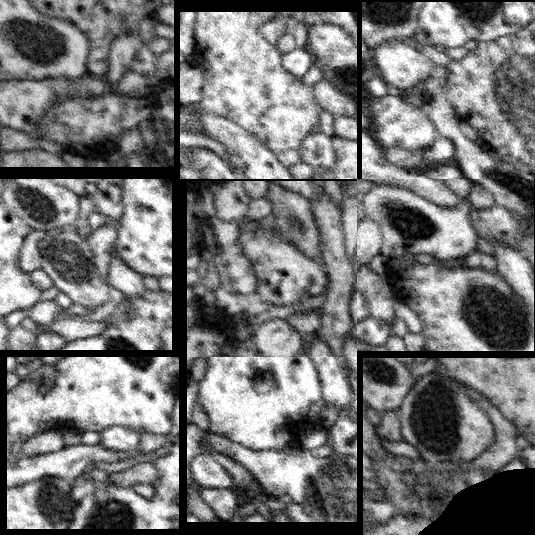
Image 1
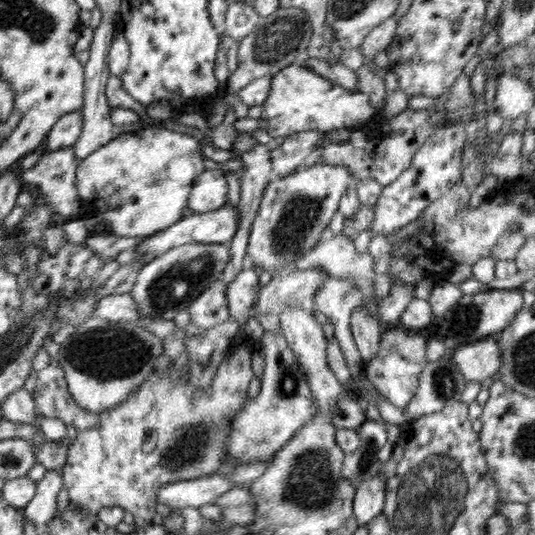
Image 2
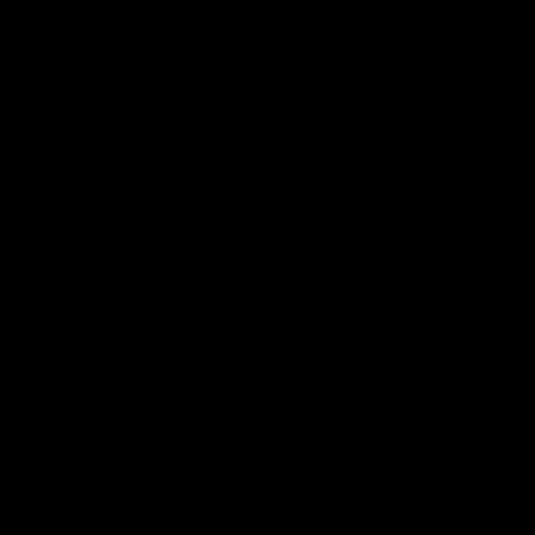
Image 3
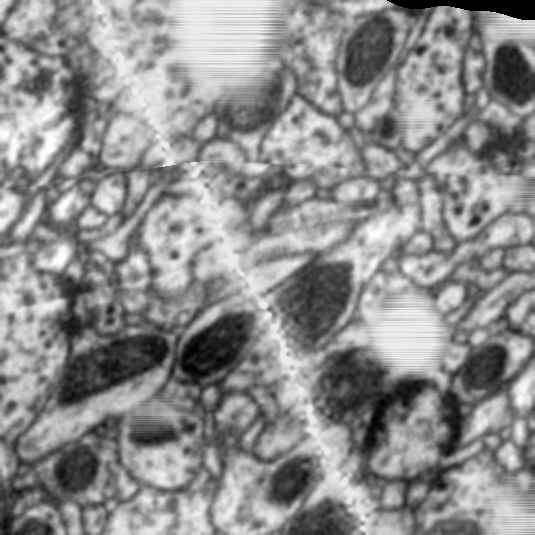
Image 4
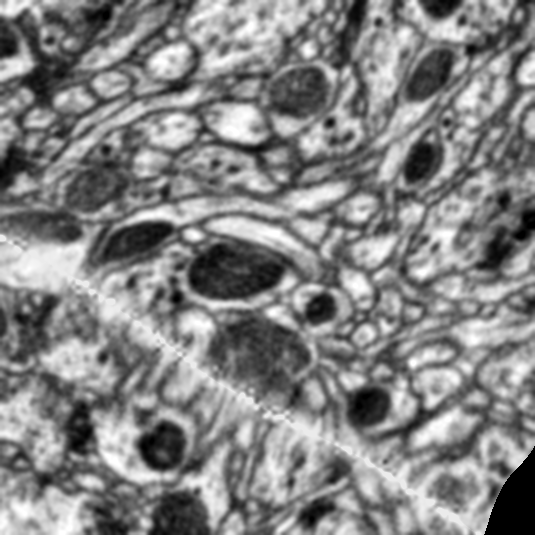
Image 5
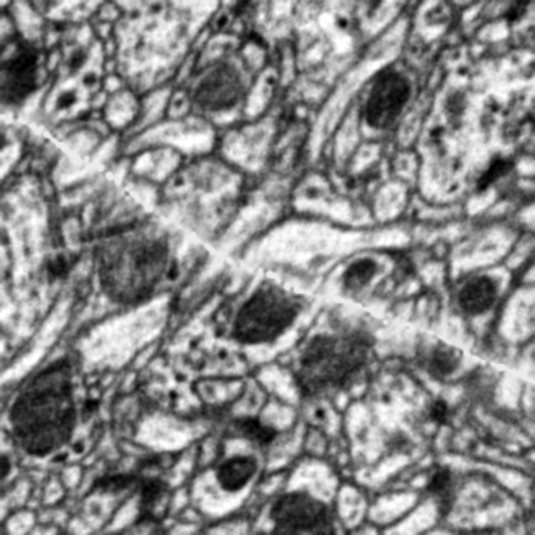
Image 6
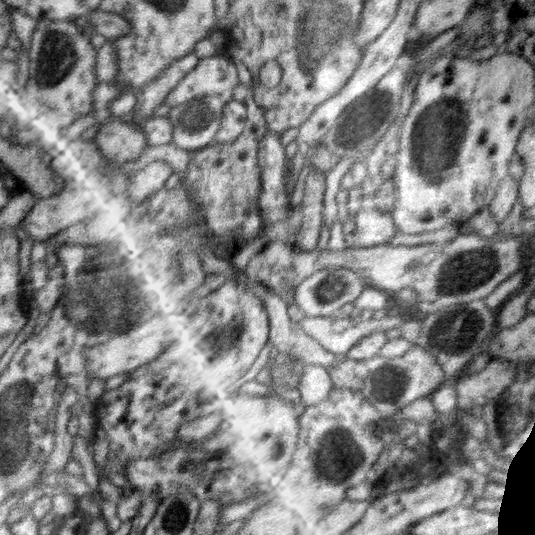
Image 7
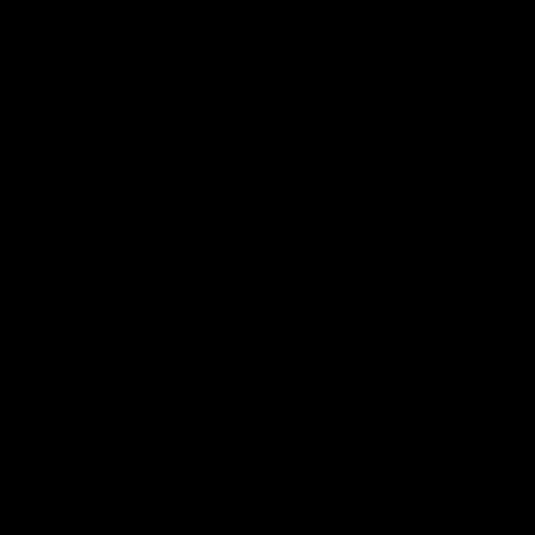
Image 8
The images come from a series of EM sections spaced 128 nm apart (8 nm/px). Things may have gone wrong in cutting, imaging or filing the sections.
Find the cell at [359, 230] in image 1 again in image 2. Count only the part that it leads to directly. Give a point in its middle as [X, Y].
[312, 519]

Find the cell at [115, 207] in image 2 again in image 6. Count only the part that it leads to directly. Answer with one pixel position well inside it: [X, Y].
[157, 164]

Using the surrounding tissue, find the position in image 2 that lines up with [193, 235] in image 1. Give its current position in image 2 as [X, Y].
[321, 128]

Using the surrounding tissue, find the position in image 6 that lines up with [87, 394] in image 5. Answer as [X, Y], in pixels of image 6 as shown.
[164, 451]

